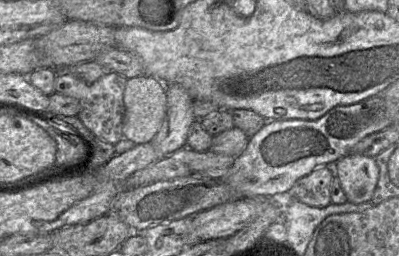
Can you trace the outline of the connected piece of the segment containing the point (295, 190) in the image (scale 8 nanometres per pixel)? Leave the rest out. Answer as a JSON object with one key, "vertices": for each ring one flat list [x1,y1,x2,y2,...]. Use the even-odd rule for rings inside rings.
{"vertices":[[332,166,318,167,297,180,287,196,311,207,324,208,331,204,330,186,333,178]]}

